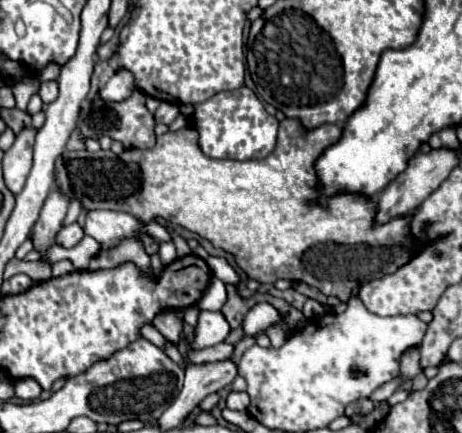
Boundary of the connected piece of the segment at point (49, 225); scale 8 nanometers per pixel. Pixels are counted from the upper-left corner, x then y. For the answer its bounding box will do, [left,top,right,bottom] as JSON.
[30,189,68,253]

